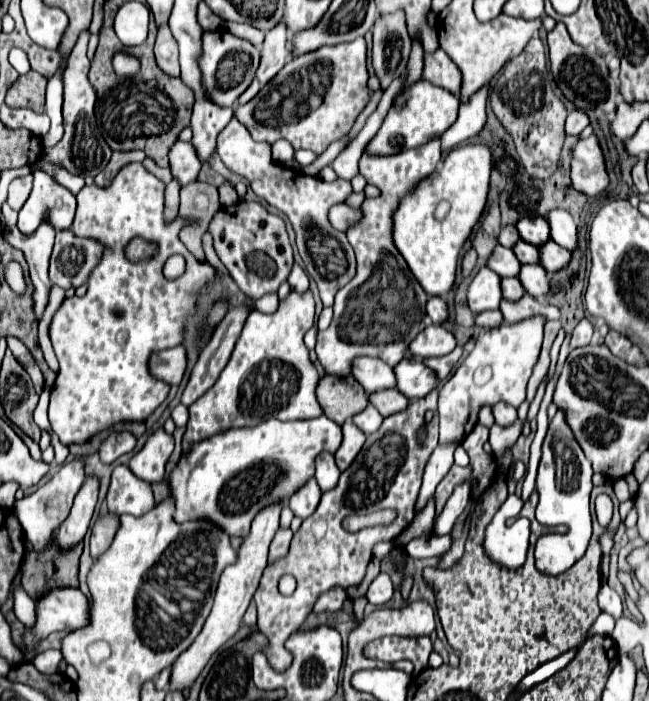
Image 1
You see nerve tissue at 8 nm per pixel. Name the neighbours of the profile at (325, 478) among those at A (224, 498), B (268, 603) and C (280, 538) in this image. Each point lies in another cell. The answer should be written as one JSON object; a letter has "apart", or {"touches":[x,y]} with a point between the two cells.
{"A":{"touches":[316,458]},"B":{"touches":[335,485]},"C":"apart"}

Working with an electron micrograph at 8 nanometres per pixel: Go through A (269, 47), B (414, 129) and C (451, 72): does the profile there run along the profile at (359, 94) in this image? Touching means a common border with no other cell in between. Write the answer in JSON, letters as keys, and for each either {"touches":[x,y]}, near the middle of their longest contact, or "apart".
{"A":{"touches":[277,73]},"B":"apart","C":"apart"}

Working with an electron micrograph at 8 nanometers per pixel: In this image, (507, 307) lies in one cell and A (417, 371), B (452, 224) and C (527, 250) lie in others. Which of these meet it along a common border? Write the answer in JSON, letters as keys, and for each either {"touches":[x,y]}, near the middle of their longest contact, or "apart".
{"A":"apart","B":"apart","C":"apart"}

